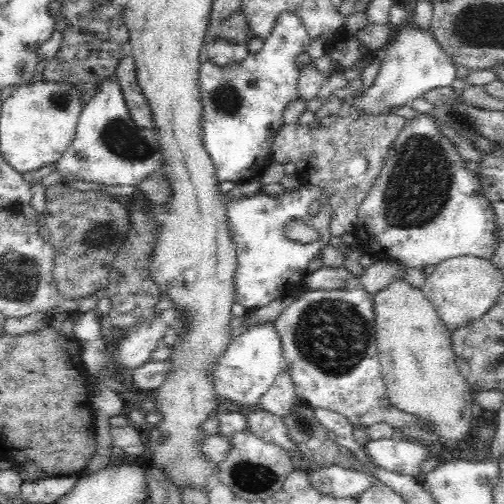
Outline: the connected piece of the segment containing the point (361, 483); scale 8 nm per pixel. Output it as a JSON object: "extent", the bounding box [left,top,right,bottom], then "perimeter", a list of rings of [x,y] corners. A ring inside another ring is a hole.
{"extent":[307,465,378,498],"perimeter":[[[342,465],[307,467],[310,484],[318,491],[334,498],[357,497],[361,492],[378,483],[377,478],[366,472]]]}

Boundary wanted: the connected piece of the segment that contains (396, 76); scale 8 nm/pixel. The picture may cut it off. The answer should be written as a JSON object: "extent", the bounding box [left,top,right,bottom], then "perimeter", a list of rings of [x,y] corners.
{"extent":[351,23,457,115],"perimeter":[[[408,23],[402,28],[398,37],[391,42],[392,46],[388,48],[386,55],[382,58],[382,64],[379,74],[374,80],[374,83],[366,92],[359,92],[356,94],[356,100],[351,103],[354,108],[358,109],[360,113],[366,115],[384,115],[396,111],[403,105],[411,105],[417,98],[422,98],[429,90],[435,88],[450,87],[457,78],[457,66],[448,57],[448,54],[442,51],[442,48],[436,43],[436,38],[431,30],[424,30],[423,28],[416,28]]]}

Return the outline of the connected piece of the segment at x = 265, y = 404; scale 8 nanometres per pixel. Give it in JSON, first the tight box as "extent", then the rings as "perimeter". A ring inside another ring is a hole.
{"extent":[259,371,299,416],"perimeter":[[[280,371],[273,380],[272,386],[259,400],[259,408],[276,416],[286,416],[293,411],[299,402],[294,383],[286,371]]]}

